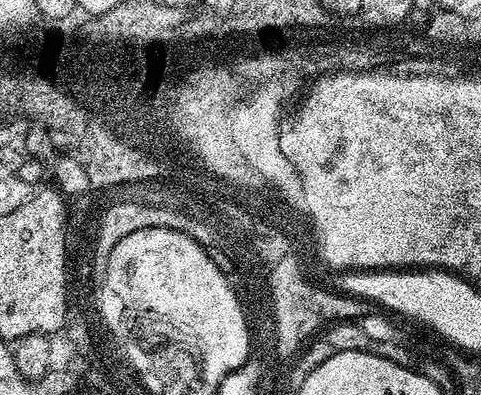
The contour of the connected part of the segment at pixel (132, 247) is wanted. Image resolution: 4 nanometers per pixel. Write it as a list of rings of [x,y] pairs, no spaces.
[[[153,227],[145,231],[133,231],[133,235],[121,239],[121,243],[117,243],[113,251],[109,251],[107,259],[106,282],[115,293],[128,300],[133,307],[147,313],[164,314],[170,320],[176,320],[182,329],[187,329],[203,345],[207,369],[212,375],[221,375],[224,378],[243,365],[250,355],[250,331],[244,324],[243,309],[227,284],[226,275],[219,272],[217,263],[198,241],[172,229]]]

